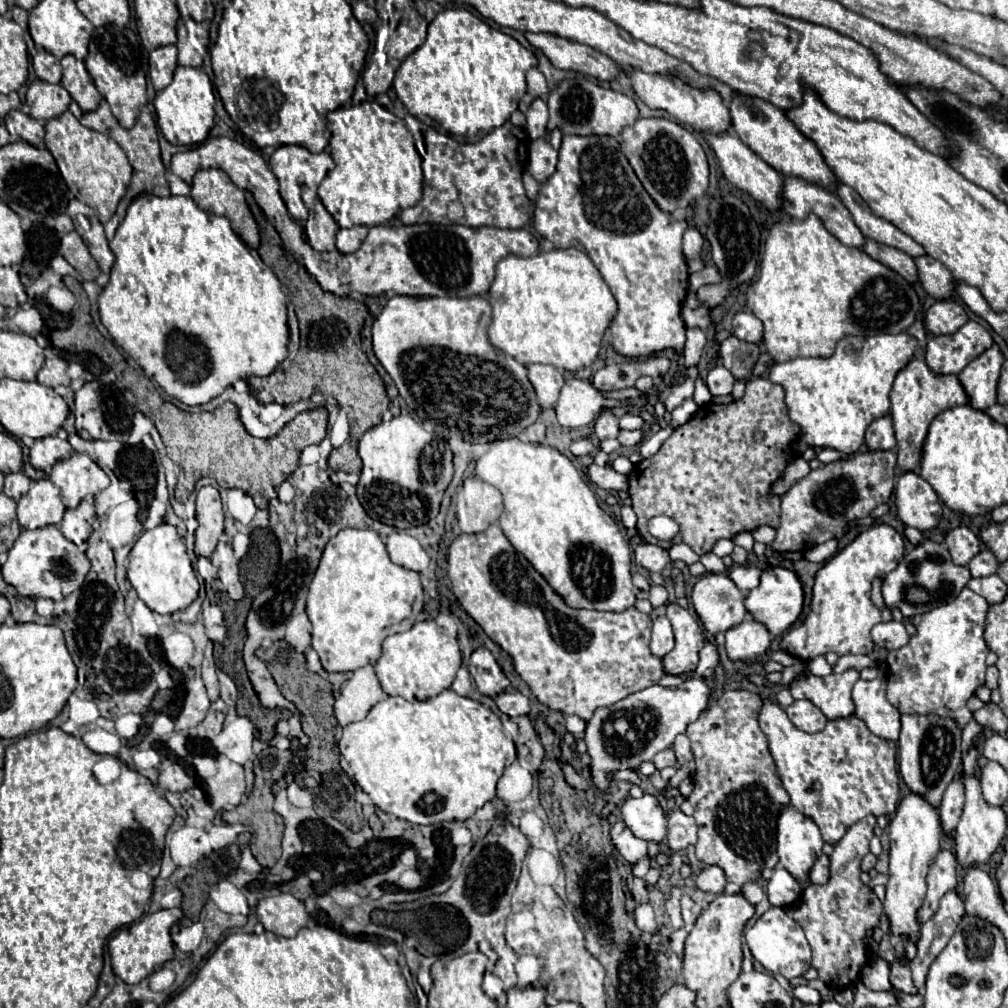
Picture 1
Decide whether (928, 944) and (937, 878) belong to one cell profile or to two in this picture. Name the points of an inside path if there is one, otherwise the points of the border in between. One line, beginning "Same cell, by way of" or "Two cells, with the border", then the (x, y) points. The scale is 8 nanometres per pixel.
Two cells, with the border (921, 925), (927, 923), (936, 914), (940, 900), (946, 892), (958, 890)

